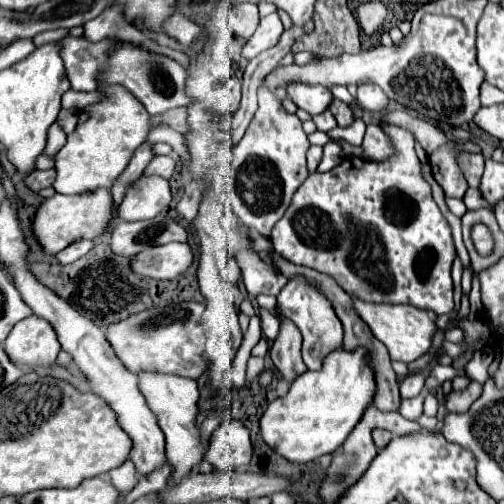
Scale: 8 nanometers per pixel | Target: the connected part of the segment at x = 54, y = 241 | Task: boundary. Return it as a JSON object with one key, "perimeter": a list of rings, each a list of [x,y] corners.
{"perimeter":[[[95,189],[81,195],[55,193],[37,207],[31,231],[39,241],[39,245],[43,247],[43,251],[47,255],[55,255],[79,239],[95,239],[97,235],[101,235],[103,227],[111,219],[111,211],[113,211],[113,199],[107,189]]]}

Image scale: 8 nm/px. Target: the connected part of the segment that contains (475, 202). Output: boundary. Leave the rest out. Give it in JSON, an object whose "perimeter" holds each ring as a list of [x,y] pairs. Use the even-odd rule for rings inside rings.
{"perimeter":[[[468,188],[463,201],[468,210],[475,210],[483,207],[489,208],[489,204],[477,188]]]}

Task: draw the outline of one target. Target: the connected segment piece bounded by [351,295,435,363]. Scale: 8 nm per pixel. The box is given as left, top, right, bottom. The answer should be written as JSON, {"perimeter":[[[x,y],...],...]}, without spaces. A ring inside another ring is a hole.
{"perimeter":[[[351,295],[351,299],[353,299],[355,313],[369,325],[375,339],[379,339],[387,347],[391,359],[401,359],[405,363],[411,363],[429,351],[431,337],[435,335],[435,323],[433,323],[435,317],[429,315],[429,311],[417,311],[411,305],[369,303],[369,301],[363,301],[353,295]]]}

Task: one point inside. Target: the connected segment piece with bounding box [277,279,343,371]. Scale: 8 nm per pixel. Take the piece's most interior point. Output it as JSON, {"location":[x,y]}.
{"location":[322,333]}

